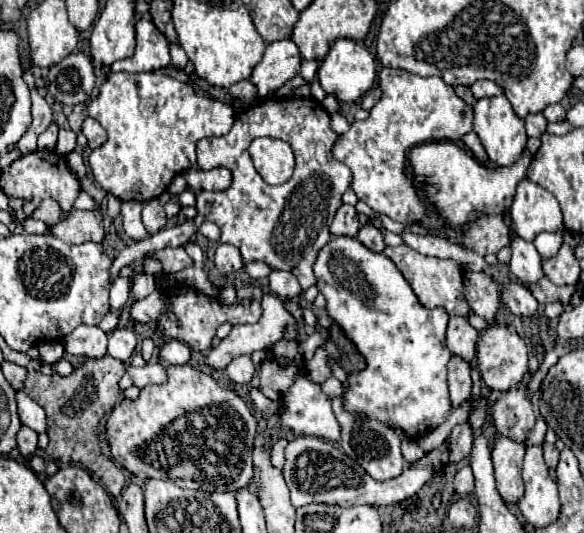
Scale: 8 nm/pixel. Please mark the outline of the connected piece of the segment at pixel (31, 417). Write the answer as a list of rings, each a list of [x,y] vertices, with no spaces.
[[[17,391],[17,409],[19,409],[19,419],[23,425],[31,427],[37,433],[45,433],[47,419],[45,419],[43,407],[33,403],[33,399],[29,399],[23,391]]]

